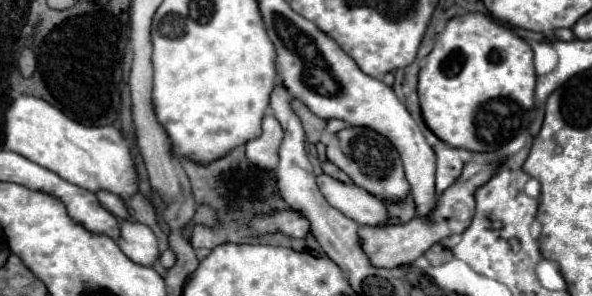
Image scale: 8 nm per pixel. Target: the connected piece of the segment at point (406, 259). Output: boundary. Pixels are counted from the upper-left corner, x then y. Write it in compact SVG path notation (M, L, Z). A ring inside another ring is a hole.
M474 153L472 159L464 163L460 177L438 197L438 205L434 207L434 213L428 213L426 217L414 217L412 221L400 223L400 225L386 225L386 227L362 225L358 229L358 235L362 237L362 249L370 257L372 265L386 267L386 269L392 269L398 265L410 265L420 255L424 255L424 251L428 251L434 243L454 233L466 231L466 227L474 217L474 207L476 207L474 193L478 185L484 185L486 181L490 181L490 177L494 177L494 169L498 169L498 165L502 163L504 161L494 159L494 155L490 153Z

